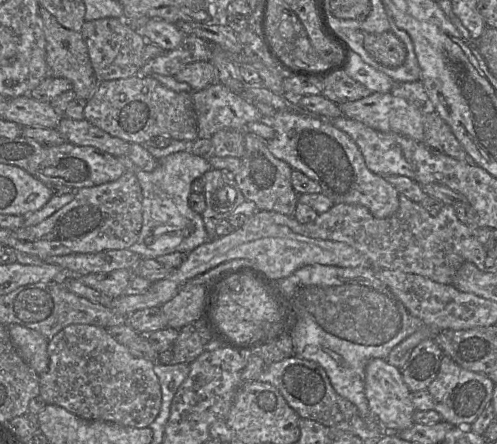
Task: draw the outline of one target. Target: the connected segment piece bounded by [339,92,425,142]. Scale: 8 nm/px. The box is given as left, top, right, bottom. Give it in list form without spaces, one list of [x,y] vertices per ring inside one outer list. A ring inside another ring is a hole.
[[[371,93],[363,99],[339,104],[342,116],[380,131],[394,132],[422,142],[423,107],[389,93]]]

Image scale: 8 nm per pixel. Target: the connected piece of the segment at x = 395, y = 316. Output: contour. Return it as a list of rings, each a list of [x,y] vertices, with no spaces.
[[[310,264],[279,281],[270,281],[283,304],[287,335],[292,338],[295,356],[319,364],[334,390],[356,406],[358,416],[374,428],[379,428],[380,424],[371,415],[365,396],[366,365],[375,358],[387,360],[396,345],[422,327],[422,321],[408,312],[402,302],[377,278],[372,267]]]

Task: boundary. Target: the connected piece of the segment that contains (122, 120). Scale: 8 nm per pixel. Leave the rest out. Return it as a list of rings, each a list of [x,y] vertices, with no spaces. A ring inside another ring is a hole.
[[[150,75],[99,82],[86,102],[84,119],[128,143],[143,144],[158,135],[185,142],[198,138],[191,93],[170,90]]]

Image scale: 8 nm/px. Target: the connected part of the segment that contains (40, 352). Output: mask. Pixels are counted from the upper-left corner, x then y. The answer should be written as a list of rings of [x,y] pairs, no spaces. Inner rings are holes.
[[[18,324],[6,327],[14,346],[24,361],[37,374],[45,372],[49,365],[48,339],[36,330]]]

